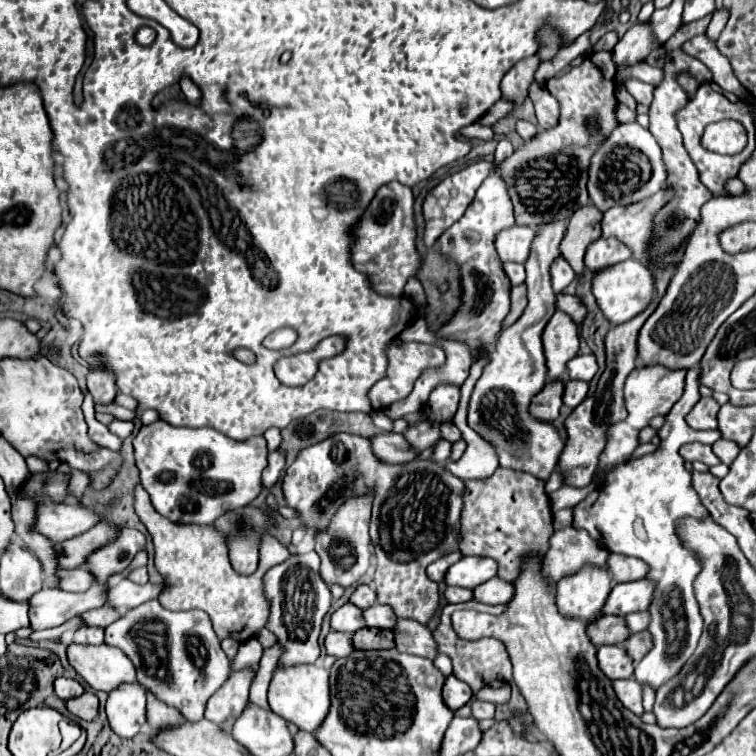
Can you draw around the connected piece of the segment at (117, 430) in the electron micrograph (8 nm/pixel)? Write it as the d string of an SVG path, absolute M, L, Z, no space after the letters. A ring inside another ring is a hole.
M114 419L114 421L108 425L108 429L110 429L114 435L118 435L120 439L126 439L126 437L132 433L134 425L132 425L132 421L118 421L118 419Z

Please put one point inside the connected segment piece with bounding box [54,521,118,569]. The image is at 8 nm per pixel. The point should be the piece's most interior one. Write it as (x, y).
(73, 552)

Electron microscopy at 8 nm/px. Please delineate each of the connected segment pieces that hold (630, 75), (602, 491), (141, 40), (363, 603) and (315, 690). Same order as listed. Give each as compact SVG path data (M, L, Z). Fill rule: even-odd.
M640 61L640 63L634 63L630 67L622 67L618 71L618 81L624 83L626 79L640 79L644 83L650 83L650 85L658 87L664 79L664 71L660 67L654 67L654 65L648 65L644 61Z
M700 367L688 369L684 395L666 415L666 423L658 431L662 439L658 451L616 467L600 487L596 487L574 507L574 529L584 529L594 541L604 545L612 553L632 555L650 565L650 573L646 577L654 579L656 583L654 603L648 609L652 615L652 623L648 629L654 635L654 647L636 665L634 679L640 685L652 687L654 691L668 683L674 675L678 675L684 663L692 657L702 633L702 617L698 613L692 585L694 577L700 571L698 559L694 559L694 553L682 547L676 535L676 519L686 515L694 515L700 519L702 515L708 515L706 507L702 507L698 493L692 487L692 477L686 471L684 459L680 457L678 449L684 443L698 441L712 445L714 441L721 439L717 429L697 431L688 427L688 423L684 421L688 409L692 409L700 399L700 371Z
M140 27L136 31L136 43L138 45L152 45L156 39L156 31L152 27Z
M360 585L360 587L356 587L356 591L352 593L350 601L352 601L356 607L360 607L360 609L368 609L368 607L372 607L372 605L376 603L376 593L374 593L368 585Z
M278 665L272 673L270 689L268 689L268 705L274 713L284 717L286 721L294 723L300 731L314 733L318 723L326 717L330 709L330 695L328 695L328 671L318 665Z

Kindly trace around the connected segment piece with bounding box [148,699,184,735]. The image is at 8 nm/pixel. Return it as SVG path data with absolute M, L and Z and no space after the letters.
M148 699L148 721L152 727L152 733L156 735L160 727L164 725L176 725L184 721L180 711L174 711L172 707L166 707L166 703L158 703L158 699Z

